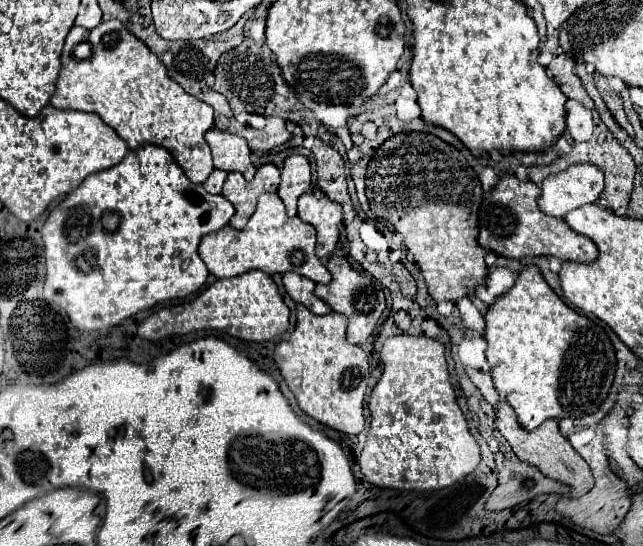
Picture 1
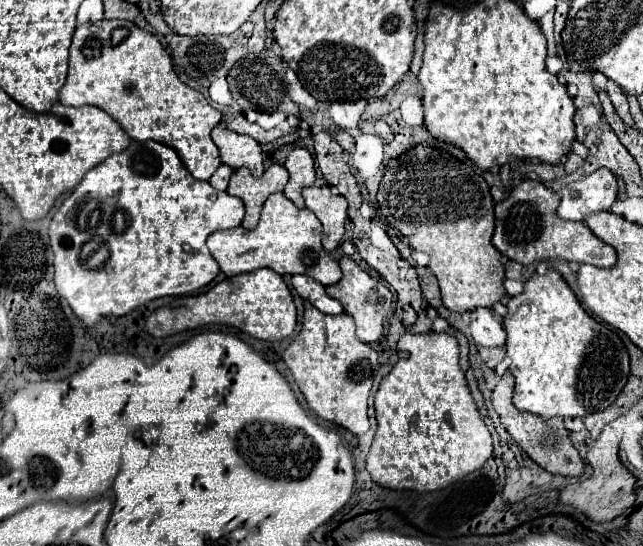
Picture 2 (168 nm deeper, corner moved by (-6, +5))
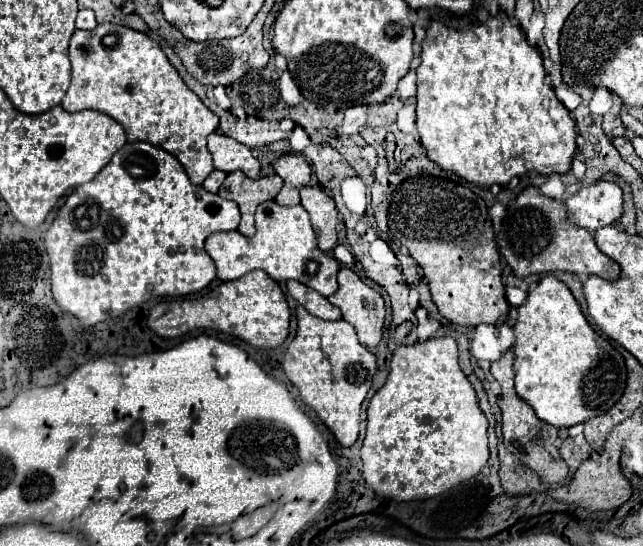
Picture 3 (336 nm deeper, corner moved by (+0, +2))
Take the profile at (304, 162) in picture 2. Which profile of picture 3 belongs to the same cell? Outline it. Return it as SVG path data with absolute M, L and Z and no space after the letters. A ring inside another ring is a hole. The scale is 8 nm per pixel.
M284 154L274 162L274 172L284 180L282 190L276 196L280 206L294 206L300 204L300 188L308 186L312 166L300 154Z

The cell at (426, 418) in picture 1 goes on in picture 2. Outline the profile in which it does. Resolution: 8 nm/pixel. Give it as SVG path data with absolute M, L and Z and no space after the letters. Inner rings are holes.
M404 333L400 337L398 363L382 379L374 397L378 429L366 469L376 485L420 493L438 491L490 459L492 437L470 395L458 359L458 341L448 333Z

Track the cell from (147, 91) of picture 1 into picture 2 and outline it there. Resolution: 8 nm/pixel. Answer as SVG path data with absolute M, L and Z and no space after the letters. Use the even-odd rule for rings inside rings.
M102 19L96 23L84 23L76 27L76 33L70 45L68 79L60 91L60 103L72 105L72 107L96 105L108 115L112 115L132 139L136 141L154 139L158 143L166 143L168 147L174 147L194 179L208 181L210 175L220 165L218 147L210 139L210 131L220 123L220 111L210 107L206 97L200 91L180 81L168 51L160 45L156 35L136 27L130 21Z

